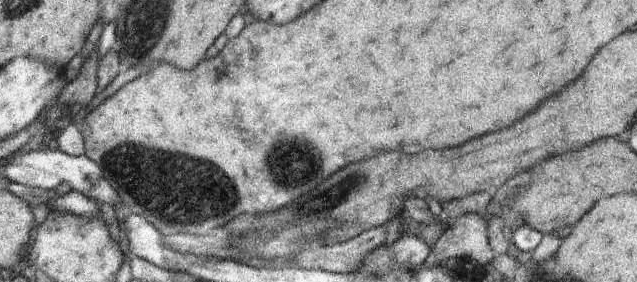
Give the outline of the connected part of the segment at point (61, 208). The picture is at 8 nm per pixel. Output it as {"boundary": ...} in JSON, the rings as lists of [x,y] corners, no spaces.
{"boundary":[[[54,189],[54,196],[43,195],[40,199],[28,203],[29,206],[43,205],[48,213],[72,213],[82,217],[92,217],[92,219],[102,218],[102,211],[96,201],[82,195],[82,193],[71,190],[65,195],[57,195]]]}

